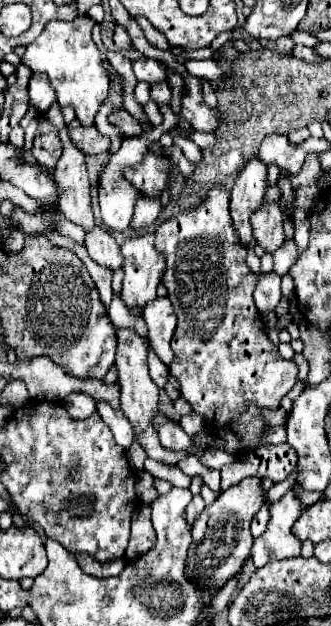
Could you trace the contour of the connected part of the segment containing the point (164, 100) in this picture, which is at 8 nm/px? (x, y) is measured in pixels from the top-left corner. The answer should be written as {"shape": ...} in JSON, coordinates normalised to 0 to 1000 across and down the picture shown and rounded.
{"shape":[[[477,131],[456,136],[456,160],[474,166],[508,166],[517,160],[517,141],[505,131]]]}

